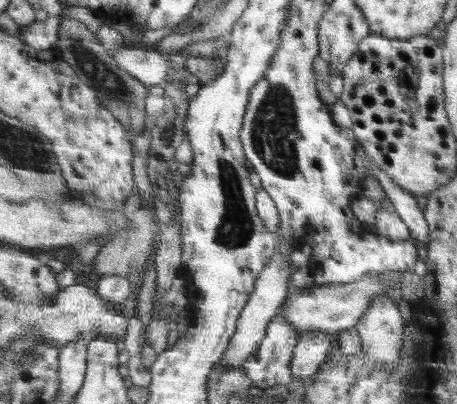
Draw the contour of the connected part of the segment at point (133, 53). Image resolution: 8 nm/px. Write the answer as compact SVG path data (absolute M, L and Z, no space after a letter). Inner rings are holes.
M126 46L114 54L110 52L109 54L122 69L125 69L148 87L165 84L168 73L172 73L173 67L168 62L170 55L162 55L156 49Z

